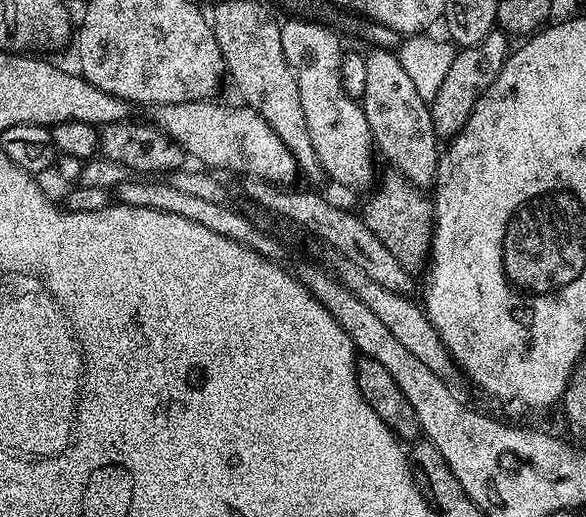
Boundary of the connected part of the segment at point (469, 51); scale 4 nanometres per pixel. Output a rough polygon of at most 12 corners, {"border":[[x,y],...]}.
{"border":[[494,31],[454,52],[431,98],[434,130],[451,139],[511,52]]}

